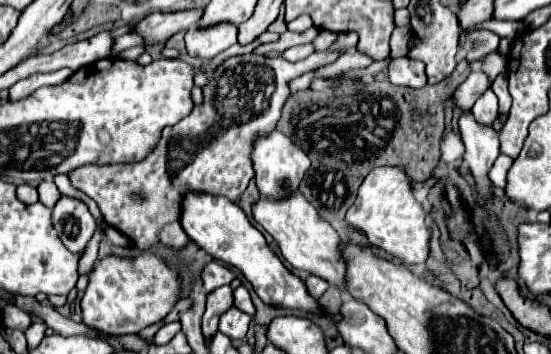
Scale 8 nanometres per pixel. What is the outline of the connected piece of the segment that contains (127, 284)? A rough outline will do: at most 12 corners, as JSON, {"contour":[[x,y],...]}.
{"contour":[[153,252],[95,262],[83,322],[123,336],[165,320],[181,268]]}

